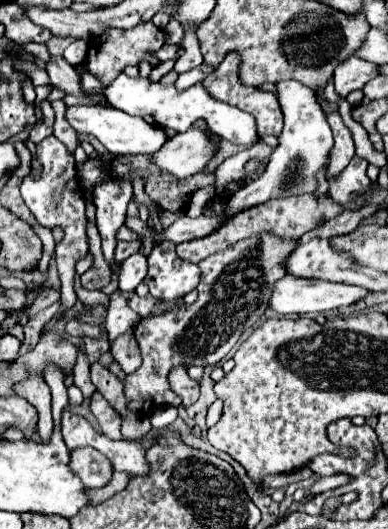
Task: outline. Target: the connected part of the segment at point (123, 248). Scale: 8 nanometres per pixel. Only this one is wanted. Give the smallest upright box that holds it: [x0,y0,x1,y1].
[115,238,141,264]

